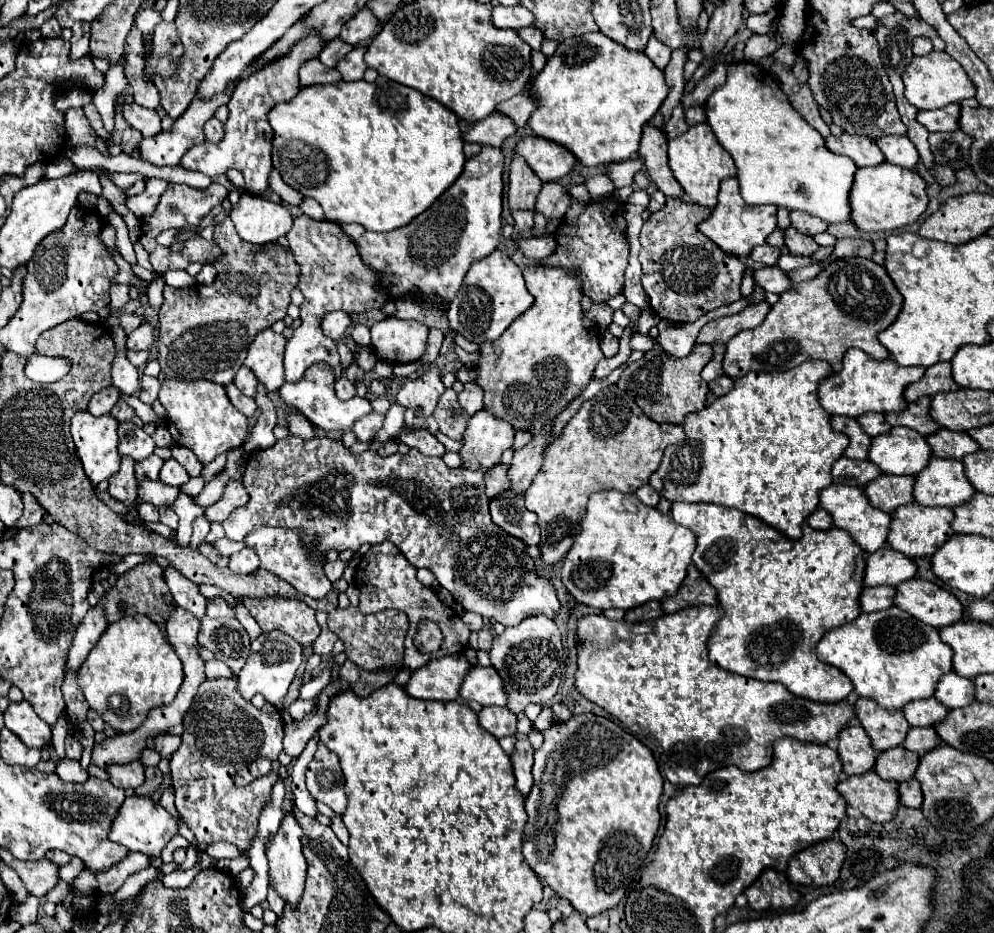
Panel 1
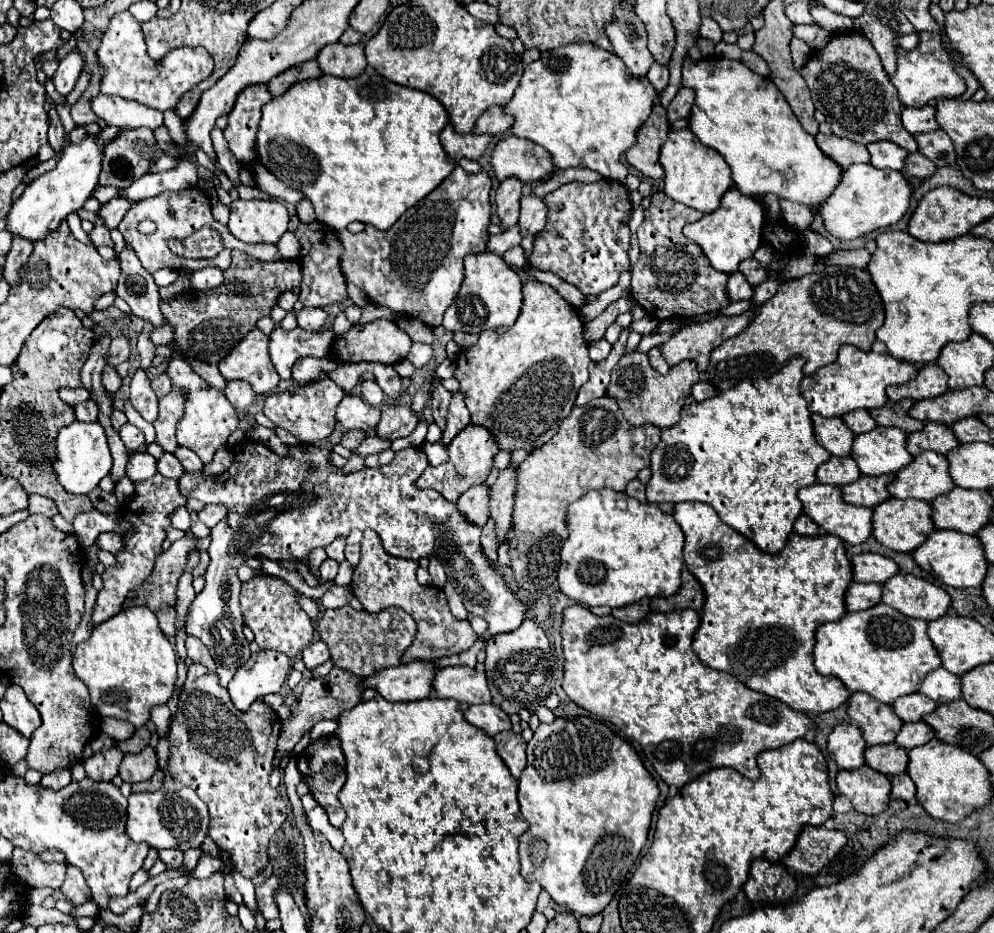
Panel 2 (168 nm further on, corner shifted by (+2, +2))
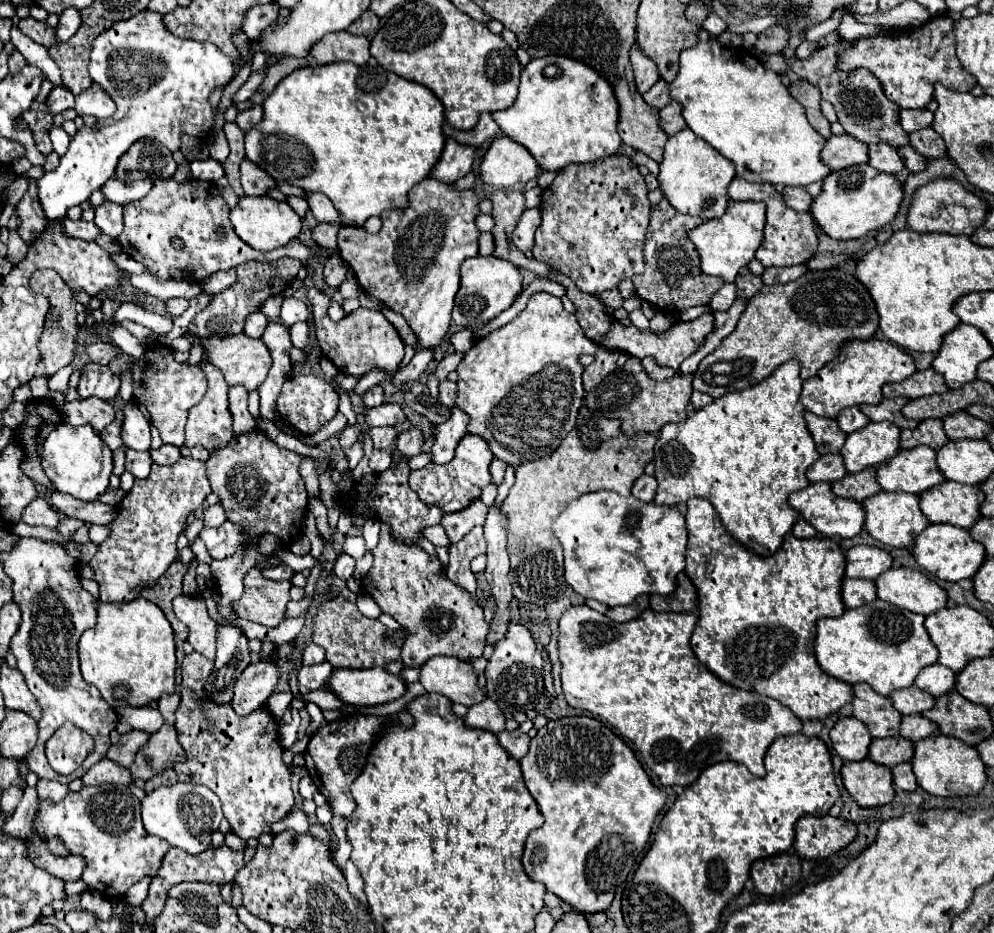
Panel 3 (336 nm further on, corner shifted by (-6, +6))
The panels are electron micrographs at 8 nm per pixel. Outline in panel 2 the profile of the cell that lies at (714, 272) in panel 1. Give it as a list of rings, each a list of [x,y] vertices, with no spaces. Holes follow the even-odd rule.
[[[658,192],[650,198],[650,208],[646,218],[638,228],[640,256],[632,266],[632,298],[640,304],[648,316],[656,320],[672,320],[684,316],[700,316],[706,312],[716,312],[722,306],[728,306],[726,282],[728,274],[716,272],[708,258],[704,258],[700,246],[684,238],[682,226],[694,222],[694,216],[702,216],[698,210],[688,208],[680,202],[674,202],[664,192]]]

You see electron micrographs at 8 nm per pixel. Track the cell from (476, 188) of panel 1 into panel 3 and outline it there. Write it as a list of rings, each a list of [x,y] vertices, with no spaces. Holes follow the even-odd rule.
[[[428,178],[412,188],[410,204],[404,214],[396,214],[396,210],[386,210],[382,214],[382,228],[378,234],[370,234],[358,226],[340,226],[338,230],[338,252],[342,260],[354,270],[360,286],[376,296],[386,308],[400,312],[414,334],[418,336],[418,346],[436,348],[448,332],[450,312],[454,308],[454,296],[460,288],[460,264],[478,254],[478,236],[480,230],[476,226],[476,216],[480,214],[480,198],[474,188],[456,190],[452,184],[444,184],[436,178]]]

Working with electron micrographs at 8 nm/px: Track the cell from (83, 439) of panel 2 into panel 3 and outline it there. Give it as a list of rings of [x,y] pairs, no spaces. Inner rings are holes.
[[[68,422],[60,424],[44,440],[42,466],[54,484],[54,490],[72,494],[78,500],[96,500],[108,490],[108,478],[112,474],[112,450],[104,444],[100,434],[90,426],[72,426]]]

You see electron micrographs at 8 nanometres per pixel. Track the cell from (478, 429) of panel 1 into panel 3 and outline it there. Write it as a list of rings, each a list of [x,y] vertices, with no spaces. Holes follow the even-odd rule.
[[[466,434],[458,446],[456,456],[448,464],[428,464],[426,468],[412,470],[410,472],[410,488],[418,494],[418,498],[426,504],[440,504],[444,512],[456,512],[468,506],[474,498],[480,496],[482,488],[490,484],[490,462],[494,454],[488,446],[488,442],[482,436]]]

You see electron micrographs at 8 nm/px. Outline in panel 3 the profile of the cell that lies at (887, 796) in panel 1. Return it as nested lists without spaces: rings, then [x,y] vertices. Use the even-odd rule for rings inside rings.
[[[872,760],[848,762],[842,766],[842,782],[862,808],[878,808],[894,800],[892,772]]]

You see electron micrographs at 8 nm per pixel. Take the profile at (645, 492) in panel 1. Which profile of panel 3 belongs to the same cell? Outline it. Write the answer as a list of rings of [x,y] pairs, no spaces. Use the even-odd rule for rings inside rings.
[[[642,474],[634,486],[632,486],[632,496],[638,498],[638,500],[644,500],[644,502],[652,502],[654,496],[656,496],[656,480],[654,476],[648,476],[648,474]]]

